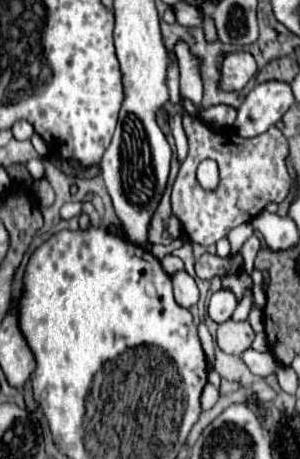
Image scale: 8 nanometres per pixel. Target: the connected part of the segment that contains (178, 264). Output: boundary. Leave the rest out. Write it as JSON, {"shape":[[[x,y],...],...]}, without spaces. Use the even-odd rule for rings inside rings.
{"shape":[[[172,254],[166,255],[160,262],[161,262],[162,268],[169,275],[172,275],[175,272],[184,269],[184,263],[180,260],[180,258]]]}

